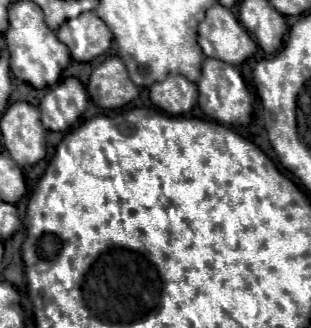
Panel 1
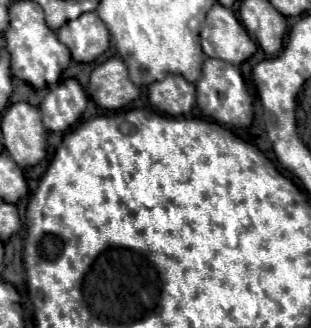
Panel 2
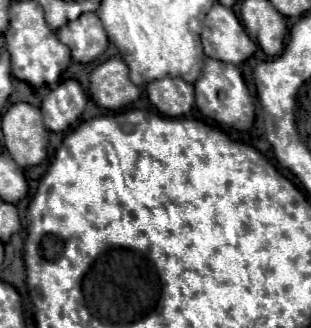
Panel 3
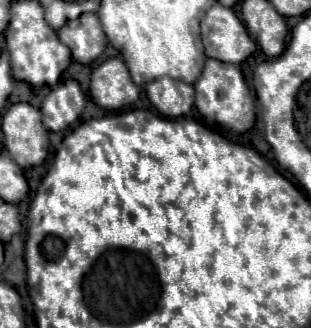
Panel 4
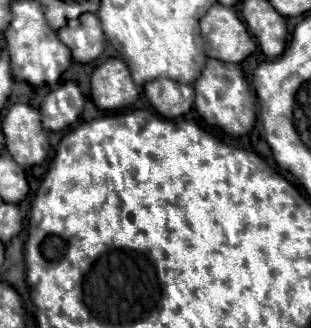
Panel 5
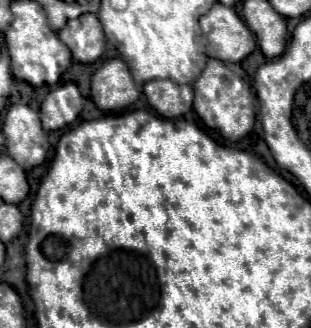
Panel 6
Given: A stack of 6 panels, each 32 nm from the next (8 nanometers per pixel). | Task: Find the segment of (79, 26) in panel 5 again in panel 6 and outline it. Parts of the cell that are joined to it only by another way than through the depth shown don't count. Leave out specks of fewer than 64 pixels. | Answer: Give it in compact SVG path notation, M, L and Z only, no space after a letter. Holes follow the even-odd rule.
M82 14L80 18L70 20L58 36L70 48L72 58L82 64L96 62L106 48L102 24L96 14Z

